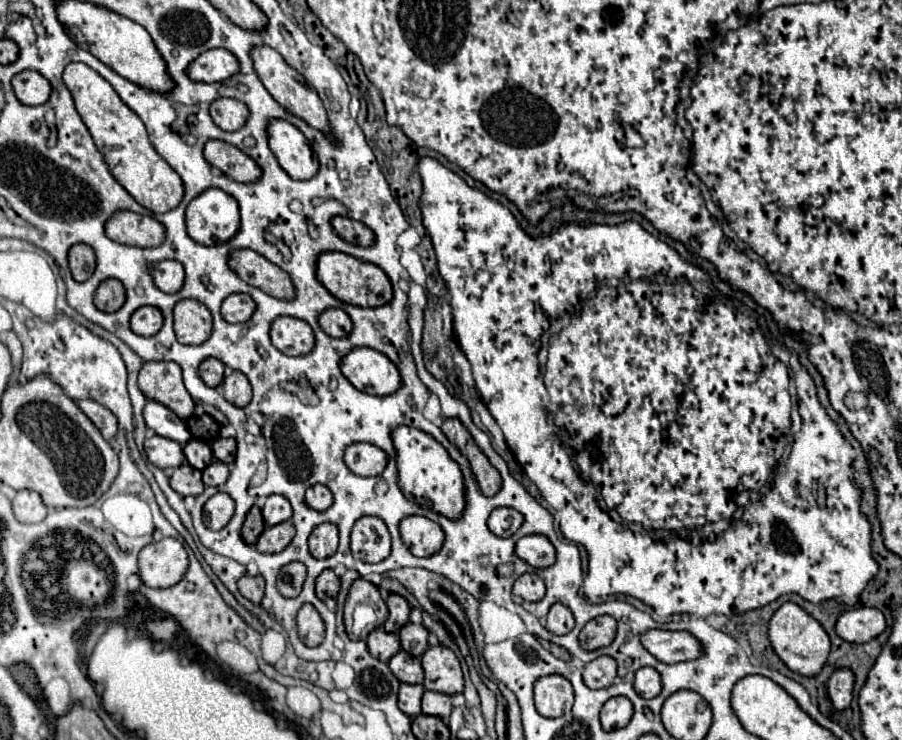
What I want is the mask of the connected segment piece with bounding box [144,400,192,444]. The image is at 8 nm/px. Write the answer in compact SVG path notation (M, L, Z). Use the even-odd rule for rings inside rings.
M148 400L146 408L144 408L144 420L146 420L146 426L152 428L158 436L176 440L180 444L186 444L192 438L186 424L160 402Z

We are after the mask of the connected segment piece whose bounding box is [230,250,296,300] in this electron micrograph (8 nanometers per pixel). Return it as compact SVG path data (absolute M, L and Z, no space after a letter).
M236 250L230 256L230 268L236 270L236 274L256 288L264 290L266 294L280 298L280 300L294 300L294 284L290 276L266 260L264 256L256 254L254 250Z

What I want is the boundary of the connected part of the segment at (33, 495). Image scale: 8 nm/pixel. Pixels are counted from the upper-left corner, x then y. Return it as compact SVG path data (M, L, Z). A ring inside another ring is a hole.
M18 490L14 500L14 516L18 518L18 522L30 524L30 522L42 522L48 514L48 508L42 500L42 496L38 496L38 492L34 490Z

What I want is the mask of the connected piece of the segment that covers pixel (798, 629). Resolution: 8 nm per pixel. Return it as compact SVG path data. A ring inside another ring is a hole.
M784 602L774 612L774 616L770 618L770 624L768 624L768 636L770 636L770 642L776 650L776 654L784 660L784 664L802 676L814 676L826 664L826 658L830 652L830 638L826 634L826 630L822 628L822 624L816 618L812 618L804 608L800 608L794 602Z

